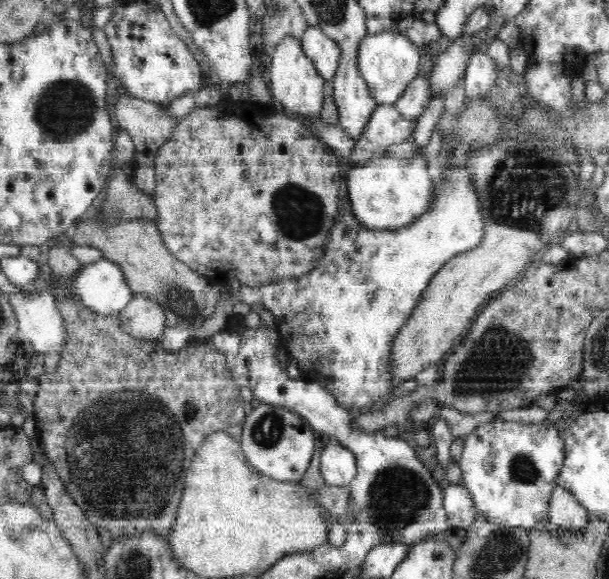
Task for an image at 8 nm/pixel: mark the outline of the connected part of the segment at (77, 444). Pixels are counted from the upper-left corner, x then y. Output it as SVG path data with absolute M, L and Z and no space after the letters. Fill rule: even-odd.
M68 241L51 243L47 248L48 267L52 272L52 276L54 276L54 288L51 289L51 293L55 298L55 308L58 309L59 316L63 318L63 332L65 332L63 336L65 341L64 350L62 350L62 362L60 362L60 368L52 376L44 372L34 378L27 376L20 376L18 378L20 391L26 392L28 398L32 398L33 414L36 418L35 425L38 438L40 438L40 445L42 445L50 465L54 467L58 477L62 479L66 492L70 494L74 503L96 528L100 526L107 528L114 538L134 538L146 533L158 534L160 531L167 531L171 524L174 523L176 511L179 510L186 472L190 469L193 457L204 440L216 431L226 431L234 439L240 440L245 418L249 410L249 407L246 406L239 396L240 385L233 378L233 373L229 369L224 355L213 349L211 344L194 343L193 341L189 342L186 347L178 352L166 352L159 340L134 338L133 335L122 329L118 313L108 315L97 314L96 311L92 310L92 307L85 306L82 303L82 299L72 297L68 290L74 286L72 282L76 280L77 272L83 267L83 264L71 253L71 244ZM187 403L197 406L197 413L192 421L188 421L182 411L182 406Z

